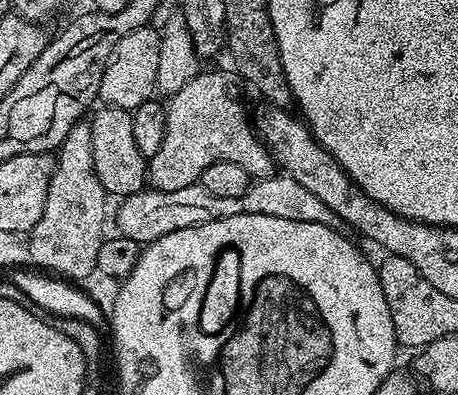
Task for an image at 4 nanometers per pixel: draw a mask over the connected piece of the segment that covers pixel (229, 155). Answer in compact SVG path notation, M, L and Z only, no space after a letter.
M205 69L194 75L188 84L183 85L175 95L167 99L166 137L163 138L158 152L154 152L154 156L147 159L146 162L146 182L151 189L175 192L178 188L197 185L202 172L206 168L210 168L210 164L218 164L219 162L239 164L252 180L268 178L274 173L272 153L256 133L250 114L248 118L247 112L244 111L239 85L241 86L241 83L235 73L229 72L227 74L224 70L206 71Z

